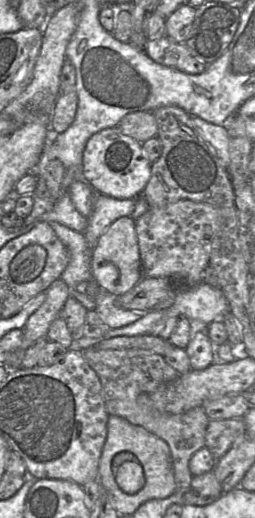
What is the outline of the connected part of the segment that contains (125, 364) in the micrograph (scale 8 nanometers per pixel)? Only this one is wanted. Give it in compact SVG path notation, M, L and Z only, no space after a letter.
M87 348L85 350L74 350L74 351L82 351L82 356L86 360L86 362L97 373L97 375L100 379L102 390L103 390L103 399L105 402L106 410L107 410L107 413L109 415L119 416L121 418L124 418L125 420L127 420L128 422L130 422L133 425L141 426L141 427L145 428L146 430L148 430L149 432L155 434L156 436L158 436L159 438L161 438L162 440L164 440L168 444L168 446L170 448L170 452L171 452L173 473L174 473L174 478L175 478L175 483L176 483L176 491L175 492L177 492L181 495L184 495L188 491L188 489L190 488L192 477L193 477L193 475L189 469L189 461L190 461L192 455L196 451L205 447L206 430L207 430L208 424L210 422L210 419L206 415L205 409L202 406L195 407L189 411L179 413L179 414L161 413L161 412L157 411L152 406L152 402L151 402L149 395L148 395L149 393L155 391L160 384L168 383L168 382L172 382L172 381L176 380L178 378L178 376L180 375L177 372L177 370L175 370L173 367L171 367L164 360L163 356L156 354L154 352L148 351L148 350L143 350L143 349L120 349L120 350L108 349L108 350L101 350L101 349L96 349L96 348Z

